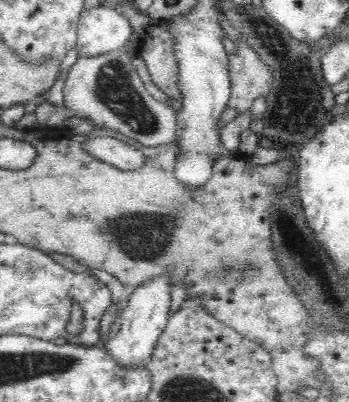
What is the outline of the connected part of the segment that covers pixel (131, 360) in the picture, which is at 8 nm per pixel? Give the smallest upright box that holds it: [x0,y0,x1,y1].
[103,275,174,367]

